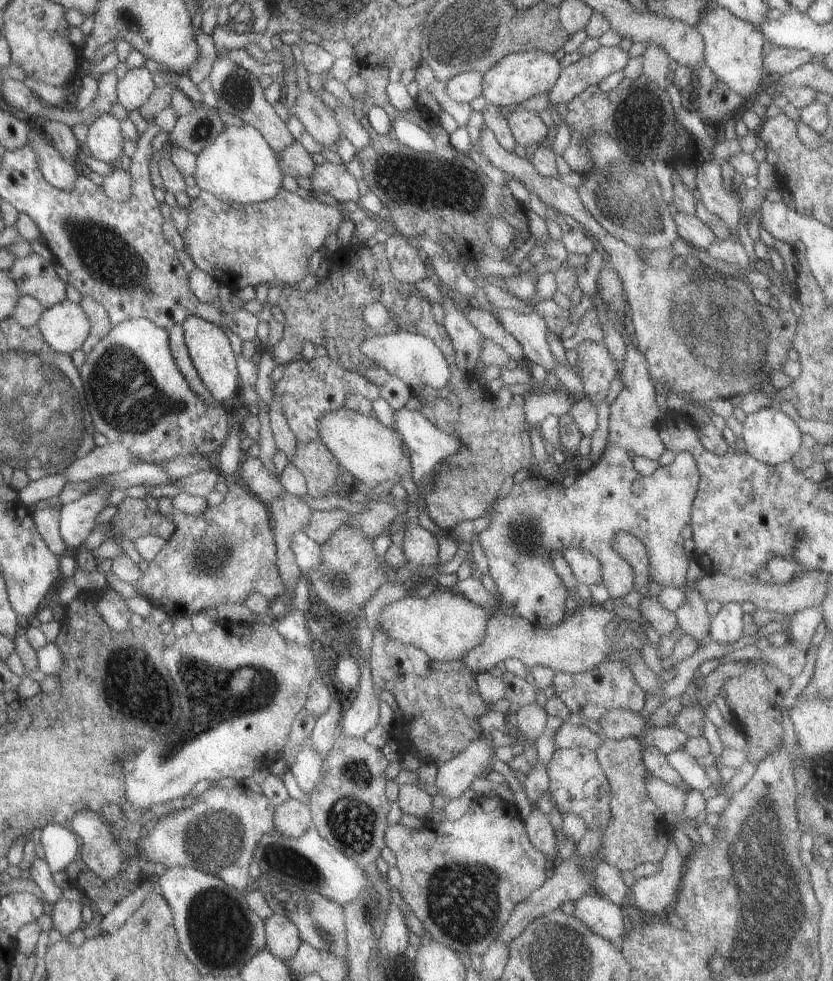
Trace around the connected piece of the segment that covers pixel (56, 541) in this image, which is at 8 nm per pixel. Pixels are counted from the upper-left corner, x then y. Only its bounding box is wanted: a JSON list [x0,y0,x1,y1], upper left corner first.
[31,506,66,558]

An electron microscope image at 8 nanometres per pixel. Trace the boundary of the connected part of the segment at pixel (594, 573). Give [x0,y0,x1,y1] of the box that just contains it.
[561,548,602,585]

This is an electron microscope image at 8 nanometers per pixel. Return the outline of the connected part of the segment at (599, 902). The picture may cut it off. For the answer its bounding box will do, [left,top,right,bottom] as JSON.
[572,893,624,947]

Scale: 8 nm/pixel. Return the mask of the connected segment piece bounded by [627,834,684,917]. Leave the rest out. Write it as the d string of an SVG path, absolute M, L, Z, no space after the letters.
M670 834L665 853L659 862L659 871L651 876L635 878L635 882L628 888L627 902L642 912L662 917L674 900L683 869L684 860Z

